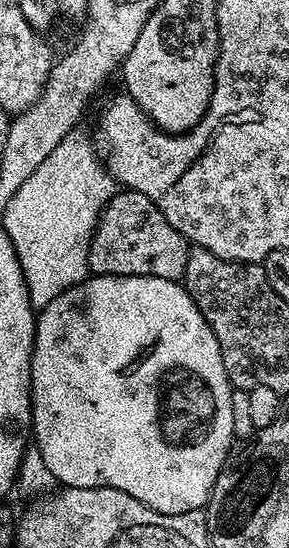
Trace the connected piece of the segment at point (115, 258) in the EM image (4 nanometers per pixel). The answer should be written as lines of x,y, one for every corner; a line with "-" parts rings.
118,190
98,216
98,225
90,239
88,262
90,272
95,276
155,276
181,281
186,274
190,249
191,245
180,234
180,230
176,230
176,226
172,226
172,222
168,222
168,218
160,214
152,198
139,192

